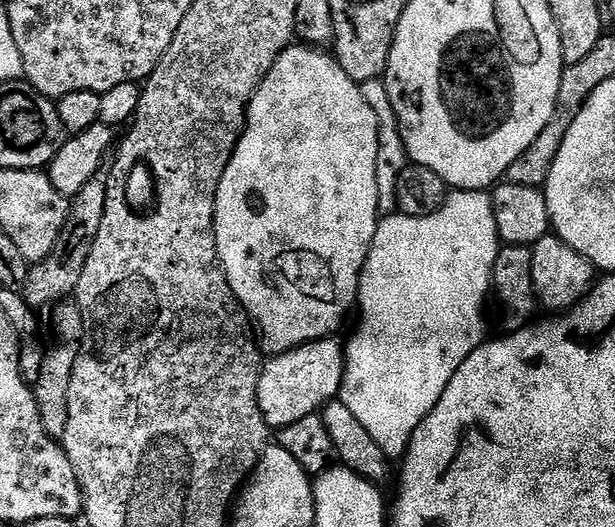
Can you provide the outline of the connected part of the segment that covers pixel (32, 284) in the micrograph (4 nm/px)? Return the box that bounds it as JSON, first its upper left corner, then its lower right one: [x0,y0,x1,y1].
[22,173,108,309]

